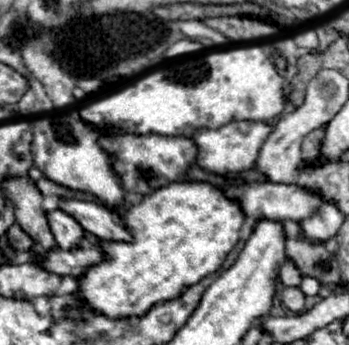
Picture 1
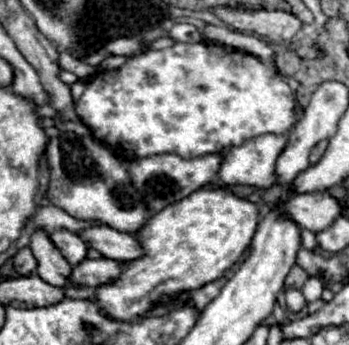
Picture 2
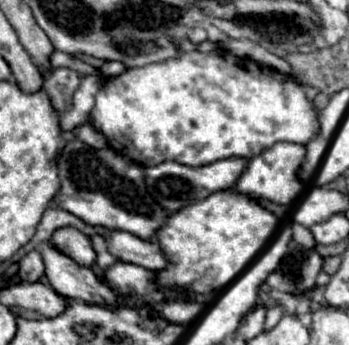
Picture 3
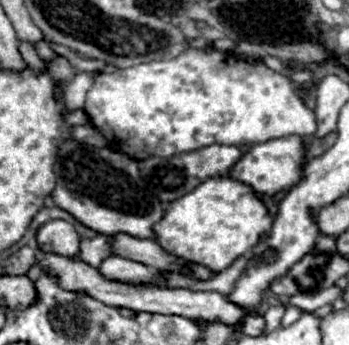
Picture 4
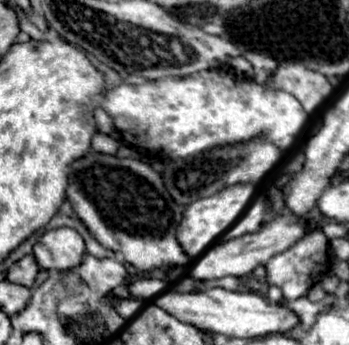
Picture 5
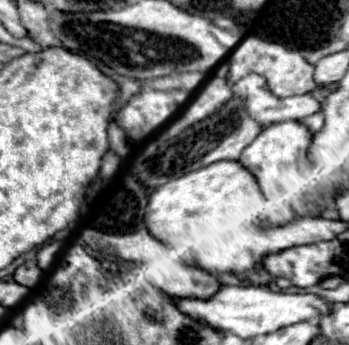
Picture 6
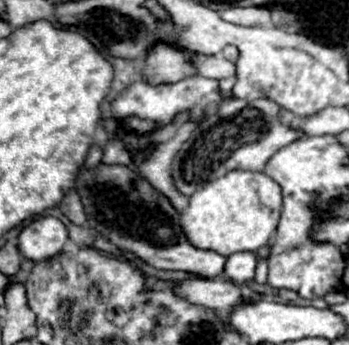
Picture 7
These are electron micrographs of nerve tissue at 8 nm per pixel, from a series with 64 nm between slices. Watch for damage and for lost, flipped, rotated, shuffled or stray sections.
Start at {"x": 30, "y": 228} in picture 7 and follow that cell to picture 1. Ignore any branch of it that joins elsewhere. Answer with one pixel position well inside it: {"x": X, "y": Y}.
{"x": 68, "y": 233}

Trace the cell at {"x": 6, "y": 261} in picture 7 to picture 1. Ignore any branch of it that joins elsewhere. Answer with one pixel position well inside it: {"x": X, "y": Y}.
{"x": 16, "y": 236}

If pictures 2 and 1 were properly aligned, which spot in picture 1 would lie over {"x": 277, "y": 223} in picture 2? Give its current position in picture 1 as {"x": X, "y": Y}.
{"x": 270, "y": 213}

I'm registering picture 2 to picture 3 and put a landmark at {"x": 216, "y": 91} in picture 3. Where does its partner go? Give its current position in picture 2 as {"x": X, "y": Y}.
{"x": 204, "y": 83}

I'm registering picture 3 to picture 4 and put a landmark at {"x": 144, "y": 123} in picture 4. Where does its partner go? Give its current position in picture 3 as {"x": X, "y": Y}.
{"x": 156, "y": 130}

